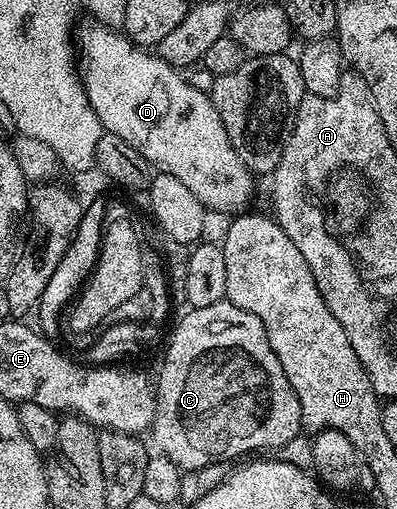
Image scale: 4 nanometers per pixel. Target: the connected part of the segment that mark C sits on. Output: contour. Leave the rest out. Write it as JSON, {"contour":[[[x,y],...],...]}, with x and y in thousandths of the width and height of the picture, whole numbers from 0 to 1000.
{"contour":[[[569,589],[547,597],[526,597],[526,605],[474,607],[469,615],[471,619],[443,637],[441,650],[431,656],[431,674],[421,680],[411,721],[401,727],[401,750],[395,743],[395,804],[385,855],[390,853],[390,868],[401,874],[393,876],[398,890],[426,896],[426,904],[443,908],[453,923],[469,927],[516,919],[516,912],[602,904],[615,896],[640,894],[632,892],[640,884],[683,884],[690,876],[695,882],[728,872],[728,864],[738,864],[738,857],[748,857],[766,843],[758,794],[718,739],[718,723],[708,723],[708,707],[698,707],[688,684],[678,684],[678,660],[668,660],[668,637],[657,637],[657,629],[647,629],[647,621],[637,621],[637,613],[627,613],[617,605],[597,605],[584,593]]]}

